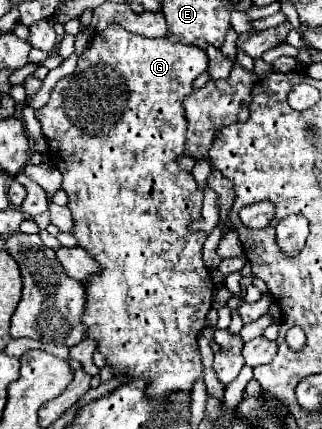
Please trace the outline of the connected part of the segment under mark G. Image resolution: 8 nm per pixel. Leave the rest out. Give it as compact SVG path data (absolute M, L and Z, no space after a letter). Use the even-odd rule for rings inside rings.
M109 26L105 32L97 32L93 40L89 42L87 50L79 56L77 68L71 76L61 78L55 88L51 90L49 102L35 112L37 120L41 122L41 130L47 138L49 152L53 154L51 160L63 174L63 190L69 196L69 210L75 220L75 232L73 236L79 240L79 244L101 264L103 272L99 276L93 276L87 280L87 308L83 314L83 324L89 328L87 338L97 340L97 350L107 358L107 364L113 366L113 372L125 372L125 380L131 378L143 378L149 382L149 396L161 396L169 390L191 390L193 382L203 378L203 364L199 356L197 336L205 328L207 312L211 310L211 300L215 292L213 278L209 276L209 270L205 268L201 260L201 250L207 234L203 232L189 232L187 226L201 216L201 202L203 194L199 192L195 178L179 166L179 158L185 154L185 132L187 132L187 120L183 110L183 98L193 92L193 80L207 70L207 56L201 48L183 44L183 42L171 42L169 38L145 38L139 34L125 32L121 26Z

